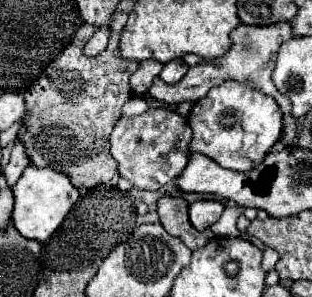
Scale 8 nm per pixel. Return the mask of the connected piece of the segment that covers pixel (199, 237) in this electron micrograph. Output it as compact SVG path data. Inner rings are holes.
M162 197L158 201L158 215L162 227L174 235L180 237L192 251L202 249L212 241L212 231L196 231L188 217L188 203L182 197Z

